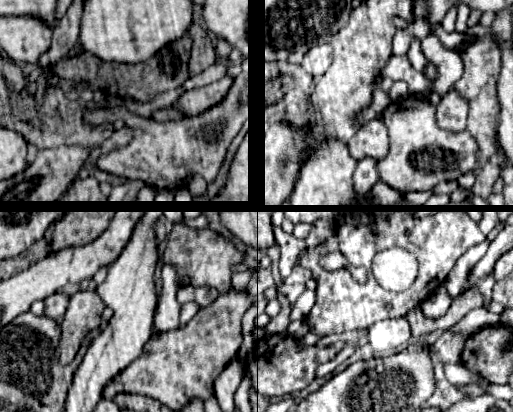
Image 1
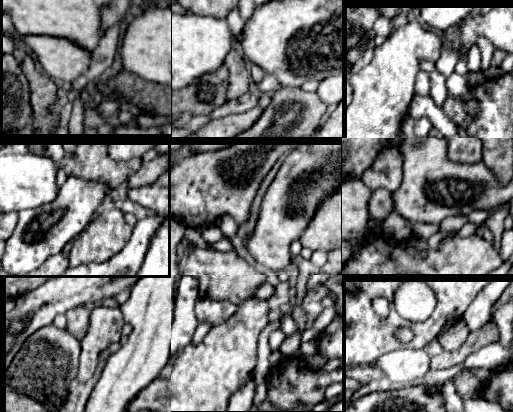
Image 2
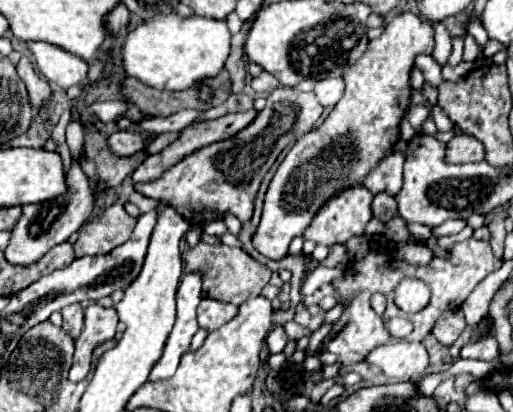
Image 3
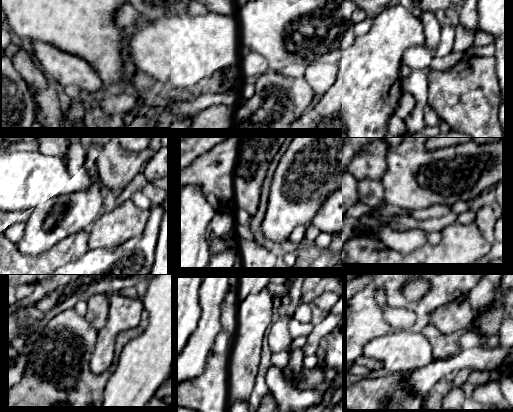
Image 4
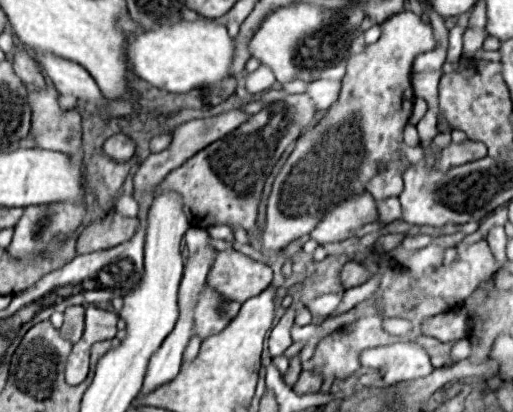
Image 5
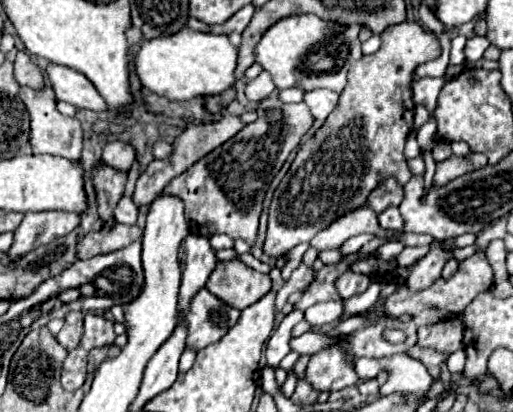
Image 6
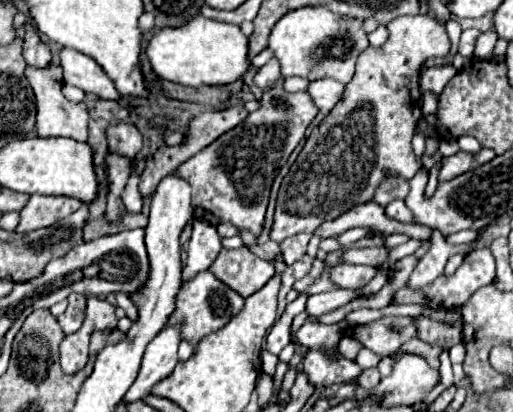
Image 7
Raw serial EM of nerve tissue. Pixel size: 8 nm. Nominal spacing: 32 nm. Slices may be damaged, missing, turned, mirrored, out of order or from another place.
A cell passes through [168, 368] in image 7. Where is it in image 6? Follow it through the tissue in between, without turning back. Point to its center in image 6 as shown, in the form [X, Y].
[164, 367]

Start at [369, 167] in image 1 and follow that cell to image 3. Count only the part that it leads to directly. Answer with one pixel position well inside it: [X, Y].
[385, 208]

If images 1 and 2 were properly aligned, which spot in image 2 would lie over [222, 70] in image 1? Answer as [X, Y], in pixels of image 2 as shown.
[256, 100]

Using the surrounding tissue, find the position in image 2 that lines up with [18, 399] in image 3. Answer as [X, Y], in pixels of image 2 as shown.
[23, 402]

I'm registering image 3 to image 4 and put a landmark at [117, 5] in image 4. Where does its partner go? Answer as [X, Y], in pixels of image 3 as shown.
[114, 10]

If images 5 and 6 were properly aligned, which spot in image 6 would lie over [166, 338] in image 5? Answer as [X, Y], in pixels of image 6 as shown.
[164, 345]

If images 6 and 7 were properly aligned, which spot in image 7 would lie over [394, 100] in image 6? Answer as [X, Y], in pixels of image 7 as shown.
[402, 92]

